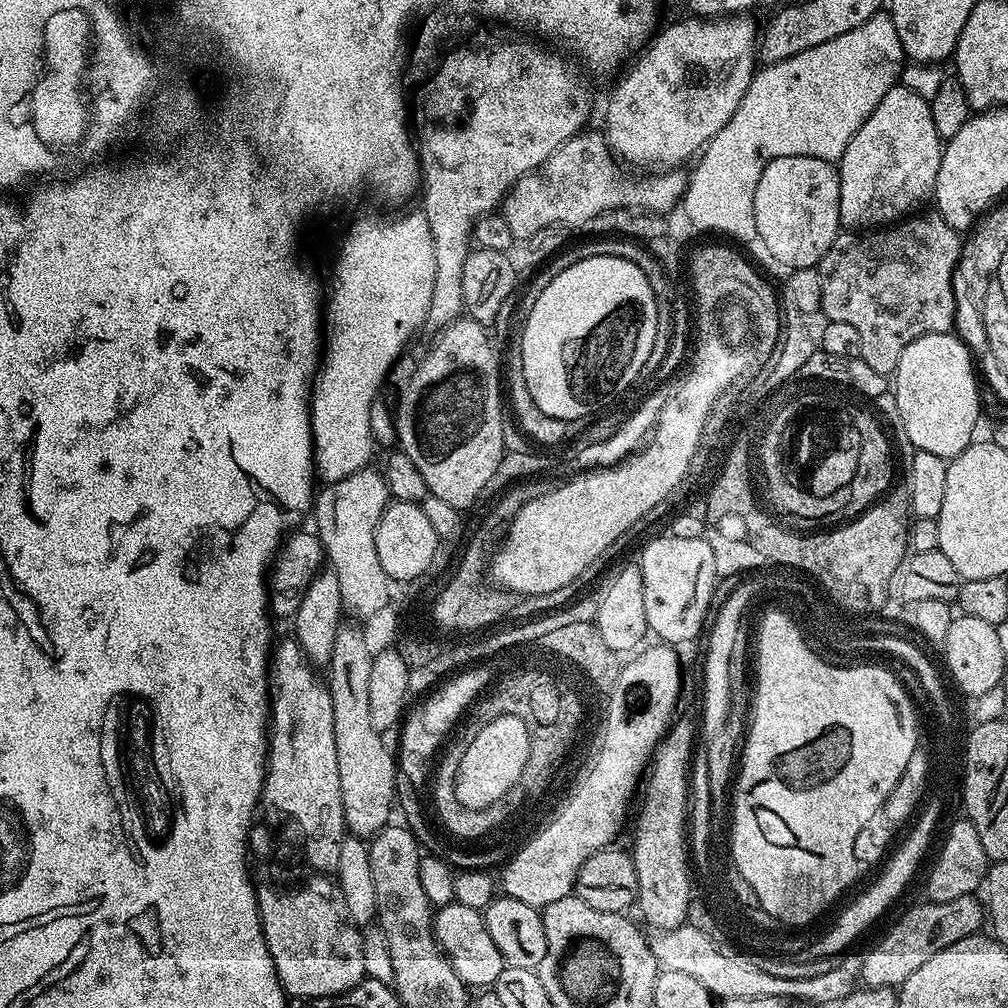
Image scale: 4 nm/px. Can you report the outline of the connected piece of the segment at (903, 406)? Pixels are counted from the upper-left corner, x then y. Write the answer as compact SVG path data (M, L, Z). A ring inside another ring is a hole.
M952 332L914 338L914 342L910 342L906 350L902 350L902 358L898 358L894 373L896 412L900 415L900 424L915 451L930 450L930 454L938 454L949 461L962 454L962 450L973 443L975 436L972 435L975 434L976 423L980 420L980 392L976 389L976 372L972 369L972 362L974 363L974 356L968 345Z

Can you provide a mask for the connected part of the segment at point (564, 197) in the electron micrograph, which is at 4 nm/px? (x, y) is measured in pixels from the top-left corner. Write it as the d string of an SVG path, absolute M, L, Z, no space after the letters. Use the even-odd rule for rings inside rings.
M581 130L575 136L570 137L565 144L558 146L558 150L554 150L554 154L550 154L550 158L546 158L546 162L542 162L536 168L529 170L509 190L504 198L502 211L507 225L510 226L513 241L528 240L532 235L537 234L538 230L551 224L582 226L591 217L615 208L634 208L644 212L668 214L675 204L677 207L681 203L686 187L686 176L683 171L669 170L655 174L640 174L636 175L637 177L627 176L623 172L625 169L622 167L621 161L608 147L605 133L600 130L597 132L588 131Z

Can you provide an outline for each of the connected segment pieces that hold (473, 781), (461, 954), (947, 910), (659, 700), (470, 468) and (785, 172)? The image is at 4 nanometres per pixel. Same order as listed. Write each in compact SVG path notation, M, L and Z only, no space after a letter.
M500 720L487 727L480 738L472 744L472 756L464 756L463 768L458 777L458 795L464 804L472 804L475 800L480 804L494 802L504 788L509 788L512 780L517 780L520 764L524 764L524 756L528 753L529 740L524 740L524 728L519 720Z
M458 903L441 904L435 909L432 917L432 932L436 936L436 945L444 951L448 961L454 966L454 974L462 978L462 982L472 990L488 990L495 985L498 974L502 974L505 962L502 958L502 950L494 946L494 938L490 938L490 930L486 930L486 922L481 909L462 906Z
M975 895L954 898L950 902L923 902L916 904L868 953L858 967L858 976L870 988L890 988L906 982L918 966L930 962L938 950L946 950L946 946L954 946L954 942L962 942L962 938L977 935L986 924L986 908L976 901Z
M663 642L653 645L653 648L645 647L637 651L627 661L628 670L624 672L624 684L636 682L648 690L642 694L642 698L650 696L650 704L642 708L642 718L632 718L632 722L626 722L622 718L622 698L609 700L611 711L608 712L608 732L604 732L604 756L600 756L600 764L596 764L596 772L592 772L592 784L584 780L584 784L572 792L572 800L568 800L560 815L556 816L555 823L543 835L529 835L526 842L515 849L517 854L522 854L520 862L526 862L526 870L520 870L520 884L524 880L530 884L530 888L520 888L520 892L516 892L518 902L534 906L534 902L544 898L558 902L558 898L573 895L582 862L586 862L586 858L590 858L590 854L599 848L609 847L615 841L612 839L620 828L620 819L628 808L628 799L640 775L641 780L645 775L656 748L672 727L678 712L676 703L680 700L680 656L676 652L679 651Z
M471 318L455 320L453 324L439 329L433 335L436 337L433 338L432 345L425 350L424 357L417 362L416 369L405 378L404 385L401 386L400 393L396 396L396 404L394 403L395 439L398 441L399 451L405 452L410 462L418 466L418 474L422 474L431 495L437 496L447 505L459 510L466 510L476 499L484 496L486 482L493 476L494 470L498 470L498 462L502 462L505 453L502 440L502 424L506 417L506 408L502 403L502 360L499 355L496 357L496 348L492 345L491 338L484 332L487 332L485 325Z
M775 156L767 161L764 167L759 169L756 177L756 189L754 190L754 222L756 223L756 235L759 243L764 243L764 248L780 264L785 264L785 269L793 268L816 268L820 260L830 250L834 238L842 231L840 222L840 174L835 163L822 158L810 158L809 156Z

